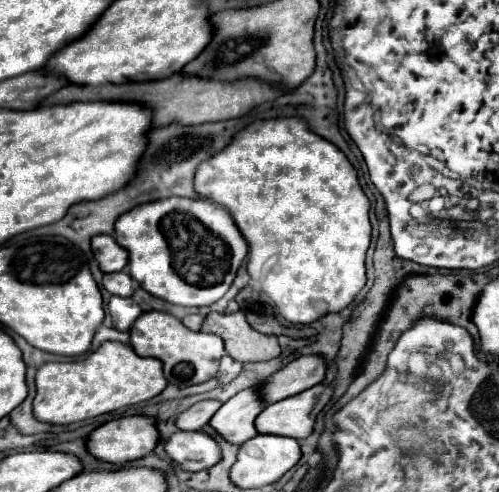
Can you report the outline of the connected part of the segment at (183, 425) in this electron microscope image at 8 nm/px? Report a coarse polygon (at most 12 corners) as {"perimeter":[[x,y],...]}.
{"perimeter":[[199,401],[185,409],[175,425],[199,431],[219,409],[219,401]]}

